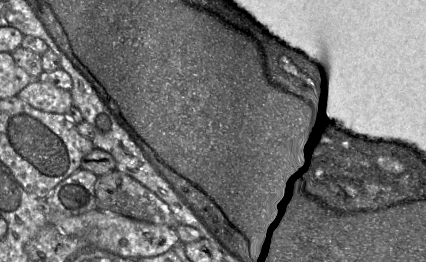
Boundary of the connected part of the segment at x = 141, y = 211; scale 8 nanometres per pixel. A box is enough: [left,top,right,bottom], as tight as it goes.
[95,170,178,229]

